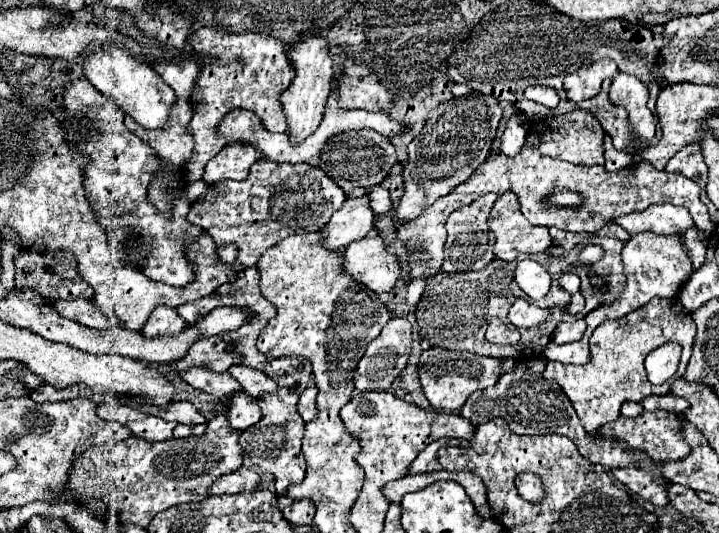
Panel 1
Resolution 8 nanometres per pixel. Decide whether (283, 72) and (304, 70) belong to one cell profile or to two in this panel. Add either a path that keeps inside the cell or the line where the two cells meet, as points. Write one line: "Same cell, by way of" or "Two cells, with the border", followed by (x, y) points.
Two cells, with the border (287, 46), (287, 58), (293, 65), (294, 78), (290, 83), (289, 89), (283, 92), (280, 101), (286, 116), (288, 131)

